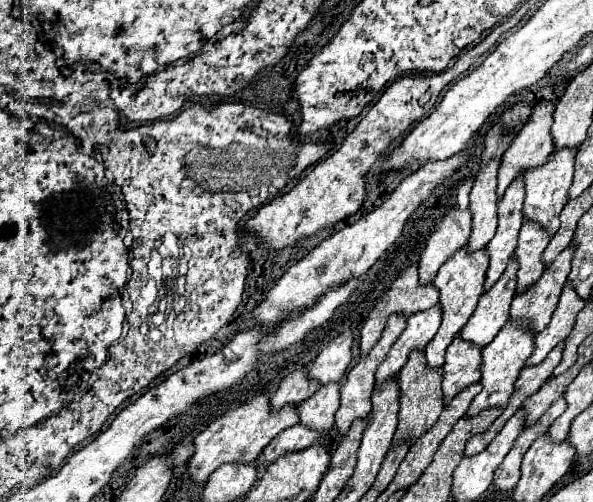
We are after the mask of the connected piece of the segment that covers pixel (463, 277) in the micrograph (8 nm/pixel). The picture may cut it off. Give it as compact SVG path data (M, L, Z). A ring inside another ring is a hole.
M466 247L458 249L440 269L436 279L432 281L434 287L440 291L440 305L442 305L442 325L434 339L426 345L426 359L430 367L442 367L444 365L444 353L446 347L452 343L458 329L466 325L466 321L472 317L480 295L484 293L484 281L486 281L486 269L488 269L490 255L486 249L480 249L478 253L470 253Z

